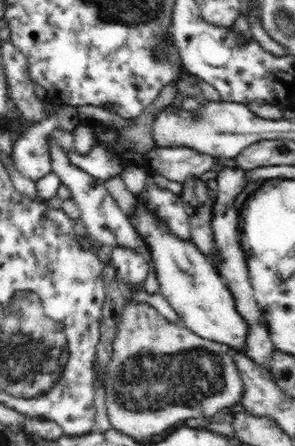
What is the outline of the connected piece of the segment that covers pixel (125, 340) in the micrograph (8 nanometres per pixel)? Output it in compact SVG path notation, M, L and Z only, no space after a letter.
M128 302L125 304L120 323L117 327L115 341L113 342L112 360L110 364L106 365L106 385L104 385L104 389L106 393L105 404L107 407L107 416L110 420L111 427L117 430L120 429L120 413L186 413L186 419L184 421L188 421L191 417L197 419L212 417L216 413L220 413L223 407L240 405L239 401L243 392L243 383L234 364L234 360L232 360L232 357L228 354L228 348L224 345L205 340L190 331L186 326L166 320L162 314L148 303Z

